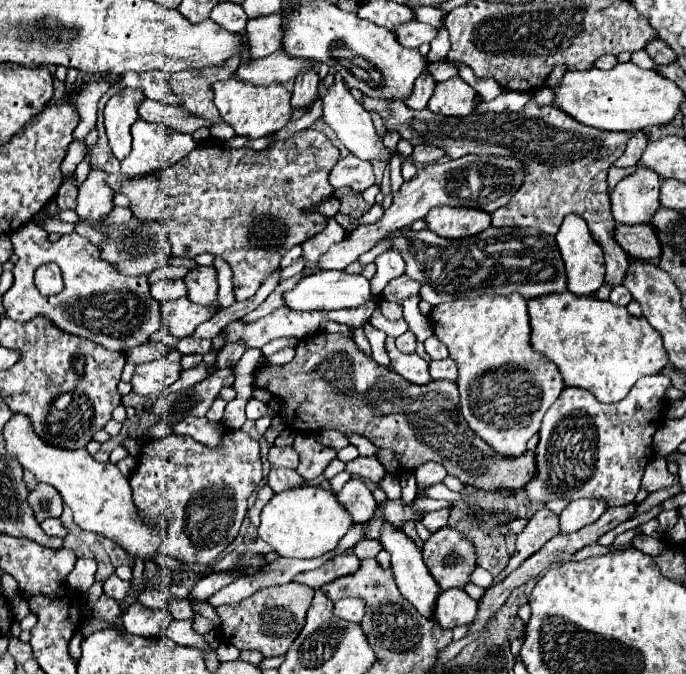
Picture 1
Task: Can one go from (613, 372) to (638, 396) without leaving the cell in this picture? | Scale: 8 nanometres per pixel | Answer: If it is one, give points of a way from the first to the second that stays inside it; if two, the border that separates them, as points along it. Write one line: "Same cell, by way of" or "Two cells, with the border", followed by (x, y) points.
Two cells, with the border (605, 403), (620, 402), (620, 400), (625, 399), (628, 392), (634, 387), (634, 384), (637, 384), (639, 379), (655, 374)

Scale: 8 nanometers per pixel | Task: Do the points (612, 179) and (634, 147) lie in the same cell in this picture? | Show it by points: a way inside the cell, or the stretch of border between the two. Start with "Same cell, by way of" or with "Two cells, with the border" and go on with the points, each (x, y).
Two cells, with the border (614, 165), (620, 168), (627, 168), (638, 165)

